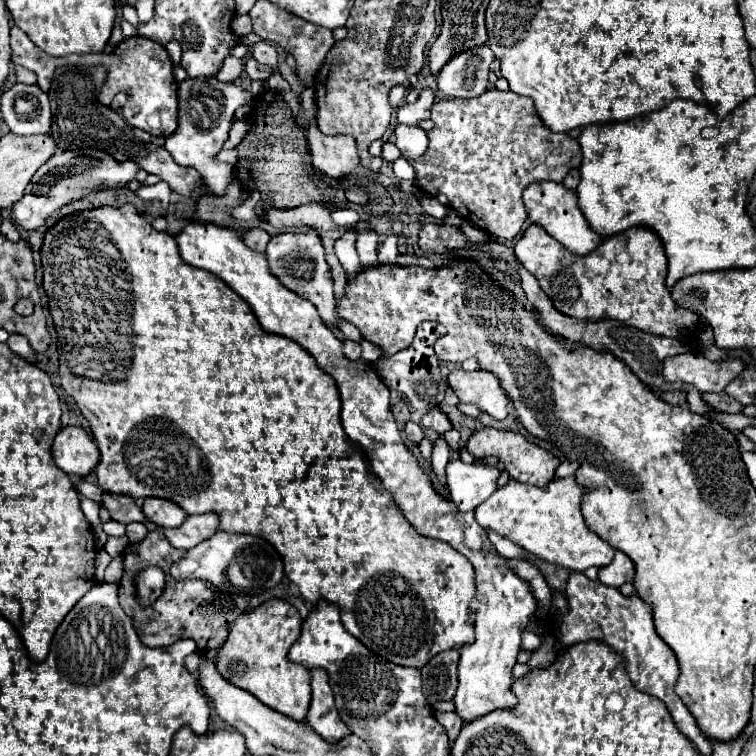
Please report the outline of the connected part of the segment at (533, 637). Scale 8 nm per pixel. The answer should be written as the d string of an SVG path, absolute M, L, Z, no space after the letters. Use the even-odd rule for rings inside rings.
M524 630L524 636L522 636L522 648L524 650L536 650L540 646L540 636L536 632L530 632L530 630Z

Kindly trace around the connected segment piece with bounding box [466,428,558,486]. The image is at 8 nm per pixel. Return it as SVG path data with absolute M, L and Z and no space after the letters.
M480 428L468 438L468 452L474 458L484 458L484 456L494 456L498 458L504 466L506 472L518 480L518 482L528 482L534 486L546 486L554 478L554 470L558 466L558 458L550 454L548 450L528 442L524 436L510 432L510 430L496 430L496 428Z

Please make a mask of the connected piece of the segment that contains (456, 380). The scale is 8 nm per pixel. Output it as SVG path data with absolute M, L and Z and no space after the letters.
M454 370L448 376L450 388L456 392L460 402L468 402L478 406L482 412L490 414L496 420L504 420L508 416L508 398L504 396L498 378L486 370Z

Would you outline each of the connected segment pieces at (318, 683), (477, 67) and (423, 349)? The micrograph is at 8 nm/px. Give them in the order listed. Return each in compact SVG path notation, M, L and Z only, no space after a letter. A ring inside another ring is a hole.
M324 668L312 670L312 702L306 716L306 722L328 742L338 742L348 736L346 724L340 720L334 696L328 684L328 674Z
M486 44L486 48L476 46L476 48L454 54L448 60L448 64L440 70L440 74L436 76L440 96L444 96L444 98L474 98L474 96L480 96L482 92L486 92L488 90L488 68L490 68L492 60L494 60L494 54L488 48L488 44Z
M423 322L418 326L414 342L410 344L410 348L400 350L400 352L396 352L396 354L392 354L388 358L380 358L376 362L378 376L384 380L384 384L390 390L402 392L408 398L410 406L414 410L418 410L418 412L428 412L428 410L436 408L444 398L446 380L442 378L440 364L438 364L438 358L434 354L434 348L432 348L432 344L444 333L446 333L446 328L438 324L438 322Z

